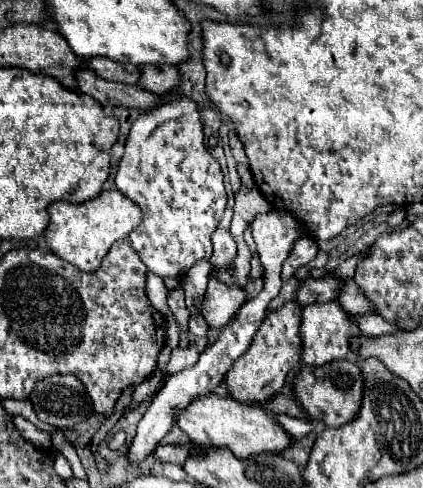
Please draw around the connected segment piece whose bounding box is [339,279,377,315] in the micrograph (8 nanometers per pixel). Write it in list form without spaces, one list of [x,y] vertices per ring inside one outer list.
[[[347,279],[347,285],[341,289],[341,307],[347,309],[347,313],[351,315],[367,315],[367,313],[377,313],[375,305],[361,293],[361,289]]]

